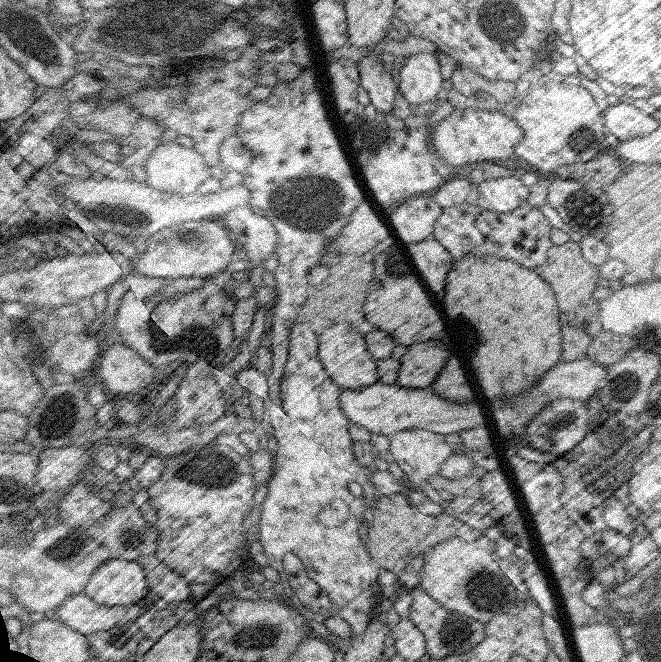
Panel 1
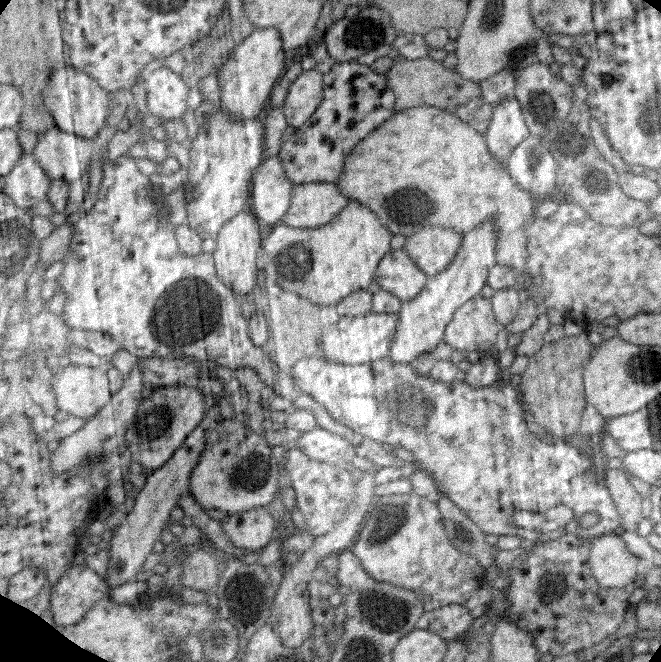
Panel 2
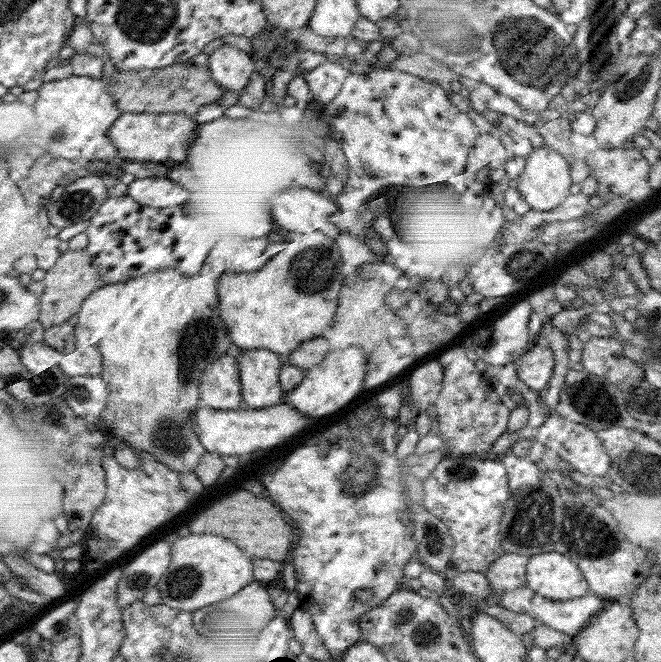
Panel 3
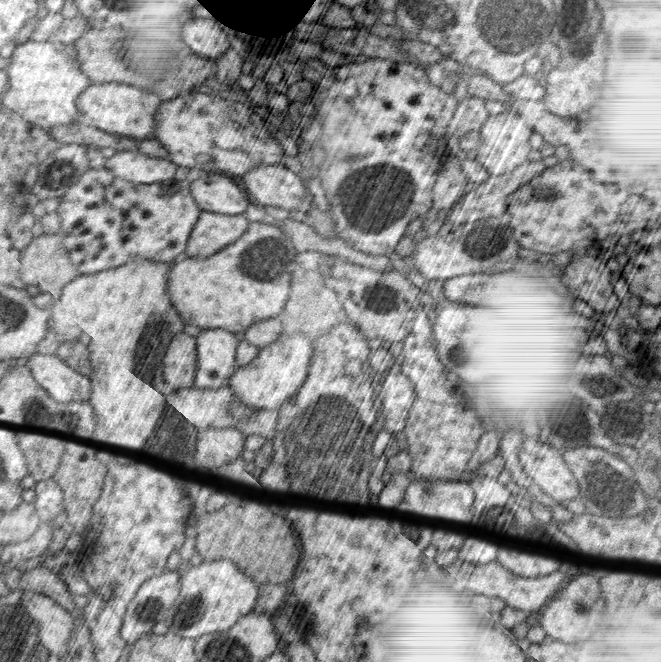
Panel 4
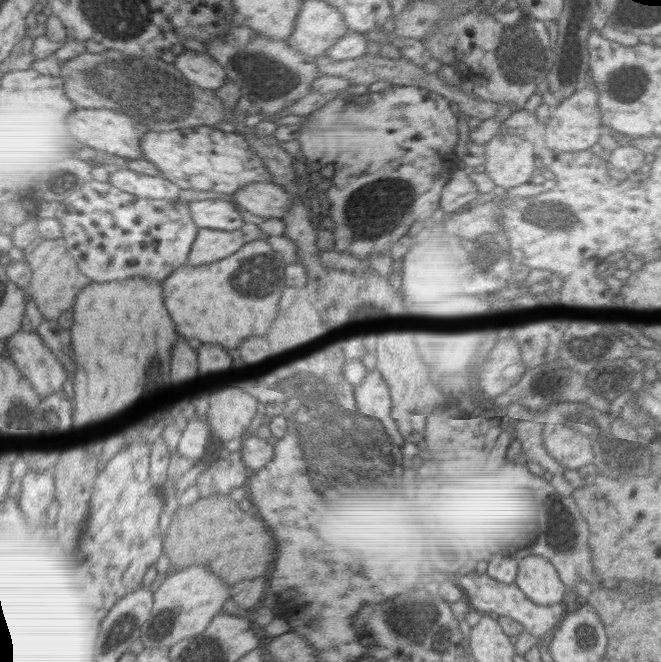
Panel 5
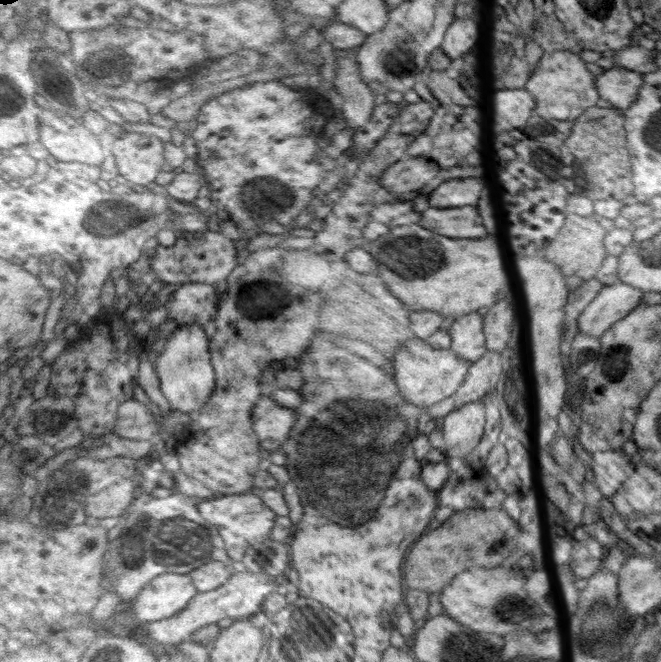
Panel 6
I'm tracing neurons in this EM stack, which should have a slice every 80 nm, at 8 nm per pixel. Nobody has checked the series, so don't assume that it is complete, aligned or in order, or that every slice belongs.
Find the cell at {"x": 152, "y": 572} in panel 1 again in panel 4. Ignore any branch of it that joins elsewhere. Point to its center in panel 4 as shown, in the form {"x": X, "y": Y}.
{"x": 479, "y": 549}

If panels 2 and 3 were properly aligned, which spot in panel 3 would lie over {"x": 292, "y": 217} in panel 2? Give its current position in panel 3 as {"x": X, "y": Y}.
{"x": 257, "y": 249}

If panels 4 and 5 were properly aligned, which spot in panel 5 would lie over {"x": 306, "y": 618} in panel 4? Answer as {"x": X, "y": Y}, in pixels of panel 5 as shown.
{"x": 296, "y": 606}

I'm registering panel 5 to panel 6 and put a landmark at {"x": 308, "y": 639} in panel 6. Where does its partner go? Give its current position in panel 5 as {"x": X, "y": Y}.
{"x": 416, "y": 627}

